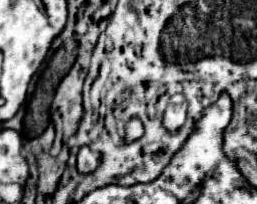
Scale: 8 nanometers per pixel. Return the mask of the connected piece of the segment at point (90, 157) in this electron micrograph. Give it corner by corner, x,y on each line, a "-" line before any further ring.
81,147
79,155
77,155
77,169
81,173
91,173
91,171
95,171
97,165
99,165
99,155
95,151
91,151
89,147

